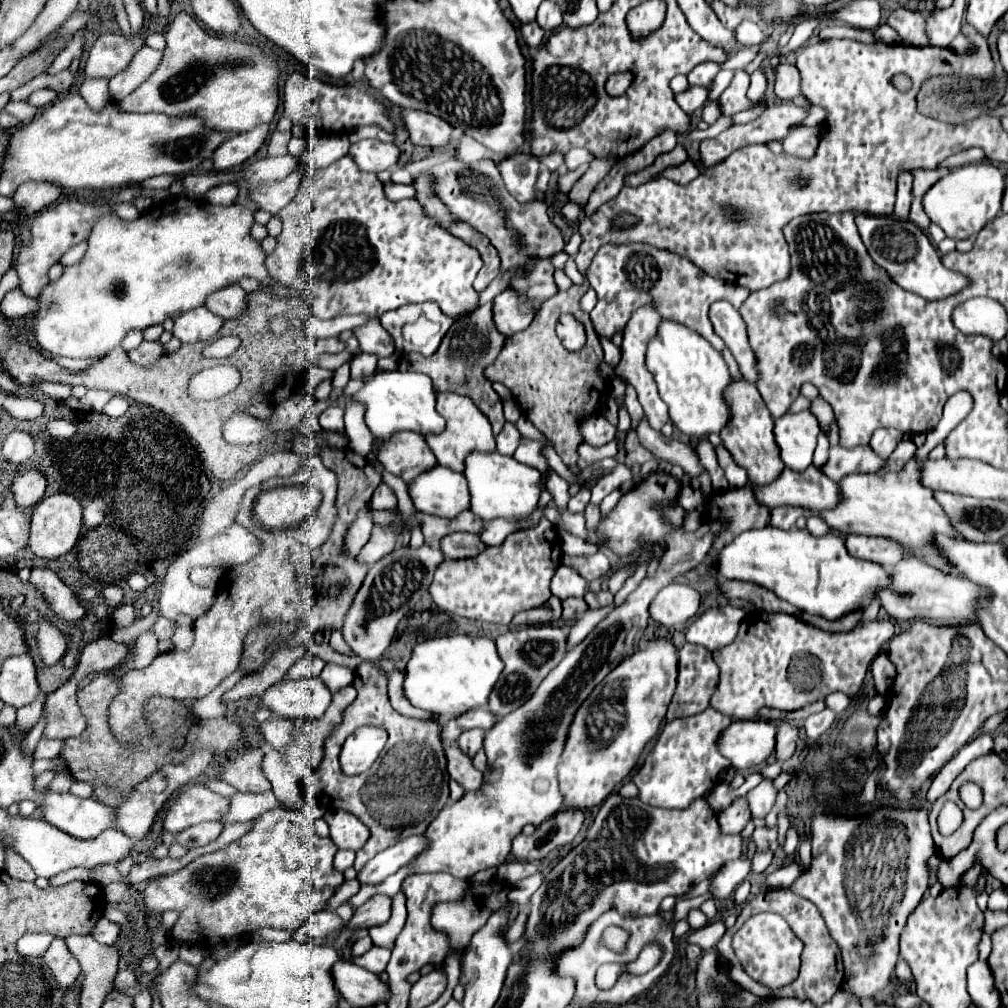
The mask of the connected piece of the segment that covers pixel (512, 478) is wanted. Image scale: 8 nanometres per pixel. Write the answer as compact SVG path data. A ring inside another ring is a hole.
M472 453L464 471L472 493L472 513L484 521L490 519L522 519L536 507L542 493L542 473L530 465L516 461L514 457L496 453Z

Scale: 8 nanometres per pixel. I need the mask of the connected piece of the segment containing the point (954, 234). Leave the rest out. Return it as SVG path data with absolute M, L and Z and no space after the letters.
M974 163L952 169L946 177L936 181L922 197L922 207L932 223L940 225L952 239L974 237L992 217L1000 213L1000 201L1004 193L1006 177L992 163Z

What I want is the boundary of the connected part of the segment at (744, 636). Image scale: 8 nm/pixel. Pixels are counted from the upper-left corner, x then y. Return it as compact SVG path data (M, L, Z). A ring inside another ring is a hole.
M754 609L744 617L736 639L712 653L720 667L720 683L710 705L732 719L754 719L762 707L796 711L824 701L834 691L854 697L870 663L894 633L892 621L870 621L848 633L826 633L794 615Z

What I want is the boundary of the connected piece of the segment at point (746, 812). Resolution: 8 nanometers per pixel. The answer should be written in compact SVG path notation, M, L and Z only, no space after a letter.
M738 797L728 809L724 809L724 813L718 815L718 823L722 833L740 833L746 823L752 819L750 815L750 807L748 807L748 799L746 797Z

